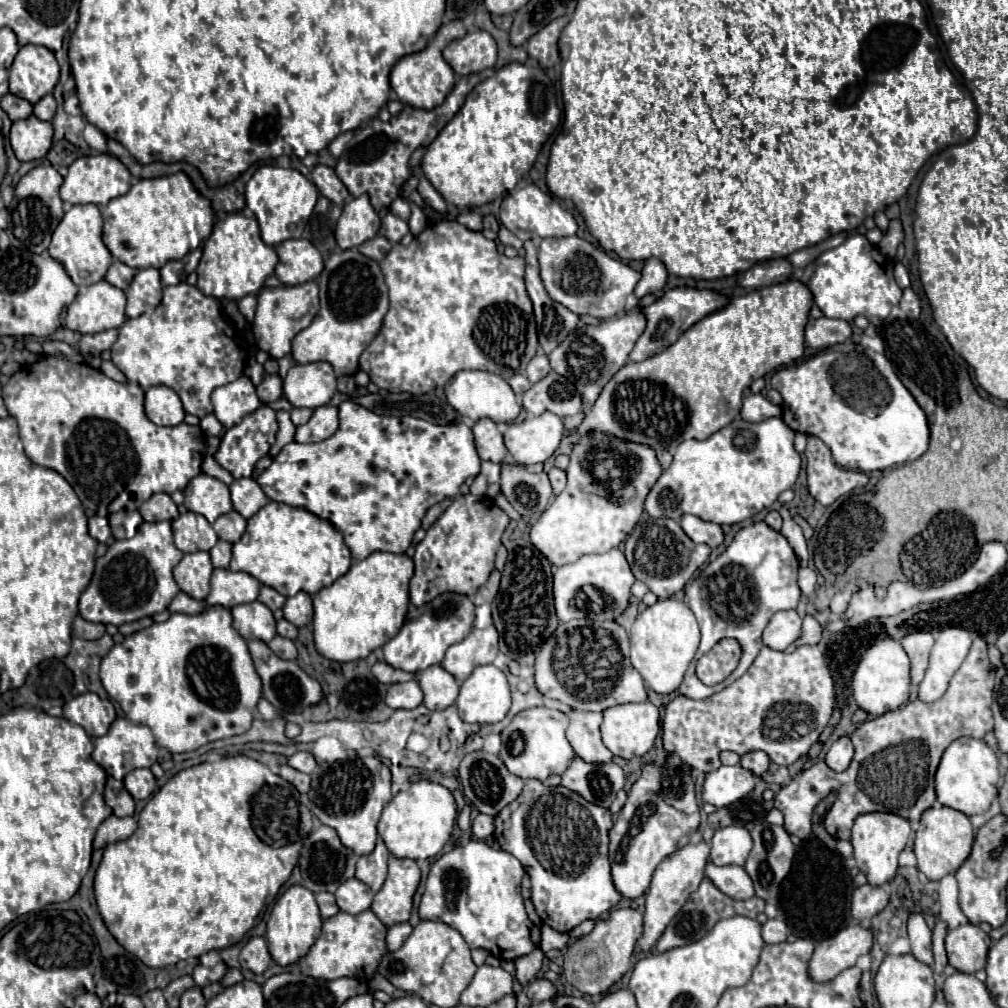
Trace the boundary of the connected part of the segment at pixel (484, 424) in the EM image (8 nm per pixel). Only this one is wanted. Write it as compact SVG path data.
M484 418L484 420L474 422L472 432L474 432L474 444L476 444L480 460L490 460L490 462L502 464L504 458L508 456L508 450L502 442L502 434L500 434L498 426L492 420Z

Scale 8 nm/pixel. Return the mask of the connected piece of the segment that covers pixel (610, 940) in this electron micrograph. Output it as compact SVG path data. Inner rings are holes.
M616 908L608 918L598 920L588 936L578 938L564 952L564 976L584 994L602 994L618 982L630 968L636 940L642 936L642 912L634 908Z

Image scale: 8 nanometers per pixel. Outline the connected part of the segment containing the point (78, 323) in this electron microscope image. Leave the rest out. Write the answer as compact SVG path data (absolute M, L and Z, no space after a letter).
M100 280L88 288L86 294L78 294L68 306L66 328L80 334L96 334L110 328L120 328L126 322L126 296L120 288Z

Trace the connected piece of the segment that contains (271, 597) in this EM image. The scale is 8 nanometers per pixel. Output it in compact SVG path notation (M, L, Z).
M262 586L260 588L260 594L258 594L258 600L262 602L262 604L266 604L270 610L278 610L278 608L282 608L284 606L284 596L282 594L278 594L274 588L268 588L268 586Z

